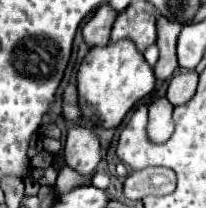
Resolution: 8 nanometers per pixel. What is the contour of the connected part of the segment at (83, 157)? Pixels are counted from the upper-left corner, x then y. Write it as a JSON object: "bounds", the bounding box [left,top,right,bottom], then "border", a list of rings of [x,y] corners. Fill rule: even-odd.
{"bounds":[63,126,101,174],"border":[[[73,126],[67,132],[63,156],[67,166],[81,174],[91,174],[101,162],[101,138],[91,126]]]}

